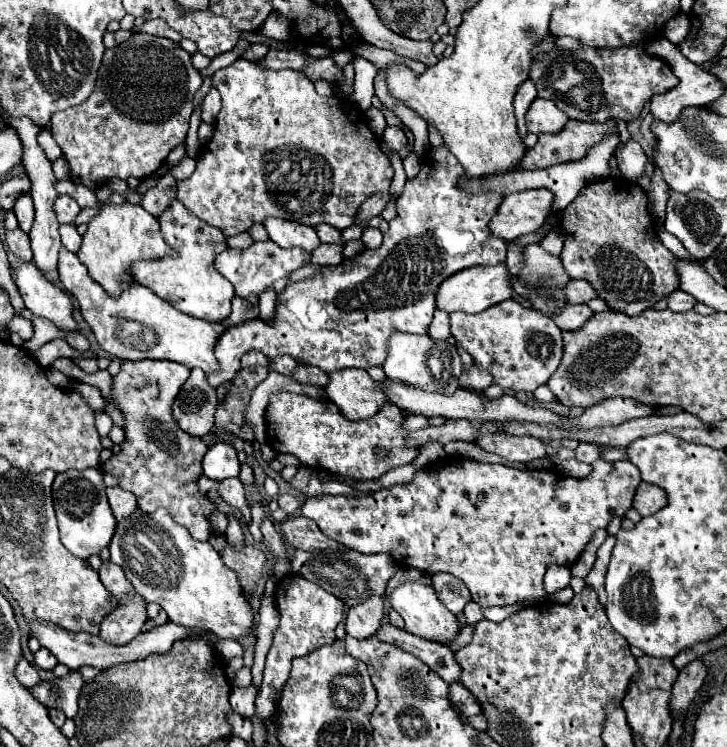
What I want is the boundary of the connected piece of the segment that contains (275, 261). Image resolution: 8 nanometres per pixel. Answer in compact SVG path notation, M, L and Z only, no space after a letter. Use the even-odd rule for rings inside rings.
M271 239L267 241L257 241L247 249L231 249L227 247L223 253L217 255L215 259L215 269L233 283L235 287L235 295L237 297L249 297L249 295L261 295L263 291L271 289L275 281L291 275L295 269L307 265L311 261L311 253L305 249L281 249L279 245L275 245Z

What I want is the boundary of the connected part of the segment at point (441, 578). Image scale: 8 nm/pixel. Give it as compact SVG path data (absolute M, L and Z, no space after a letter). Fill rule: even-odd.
M437 573L433 577L433 589L437 591L443 605L455 615L459 615L465 609L465 605L473 601L469 589L465 589L465 585L461 581L457 581L453 575Z

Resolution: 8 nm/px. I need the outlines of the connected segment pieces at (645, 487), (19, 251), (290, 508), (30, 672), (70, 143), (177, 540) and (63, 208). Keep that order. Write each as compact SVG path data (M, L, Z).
M639 483L637 493L633 497L633 507L643 515L653 515L659 509L663 509L667 505L667 497L665 497L665 489L661 489L659 485L649 485L649 483Z
M19 227L13 231L7 231L7 247L11 253L15 253L17 257L21 257L25 261L31 261L31 257L33 257L31 247L29 247L29 235L23 233Z
M281 495L281 497L277 499L277 503L279 503L279 507L281 507L283 511L287 511L289 515L293 515L295 509L301 507L301 499L299 499L299 497L293 497L293 495Z
M21 659L19 663L17 663L17 669L15 669L15 677L19 679L19 683L23 685L23 687L27 687L27 689L33 689L35 685L39 685L39 675L37 675L37 669L31 665L31 663L27 663L25 659Z
M133 33L129 41L107 49L97 73L95 91L89 95L89 99L51 117L53 137L63 149L63 157L71 167L71 181L97 189L99 183L111 177L151 177L165 163L171 149L185 143L189 117L193 113L193 97L199 91L201 83L203 77L193 67L191 55L171 39L149 33Z
M137 509L135 515L125 517L125 521L117 525L109 551L111 551L111 561L121 565L121 569L125 571L127 579L133 583L137 593L149 603L159 603L173 623L185 625L189 629L207 629L215 633L219 641L239 639L251 631L253 611L237 583L235 571L231 571L221 561L221 555L207 541L193 539L185 527L177 525L169 517L169 511L157 509L155 517L151 517L147 513L141 513L141 509Z
M61 195L55 201L53 209L57 213L57 221L59 223L73 223L75 217L79 215L79 211L81 211L81 207L77 205L77 201L73 201L73 197L69 197L69 195Z

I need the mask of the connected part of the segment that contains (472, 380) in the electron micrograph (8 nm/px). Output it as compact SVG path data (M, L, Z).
M471 365L467 371L461 373L461 381L459 381L461 387L471 387L475 391L485 391L487 387L493 385L493 379L489 377L489 371L481 369L479 365Z

